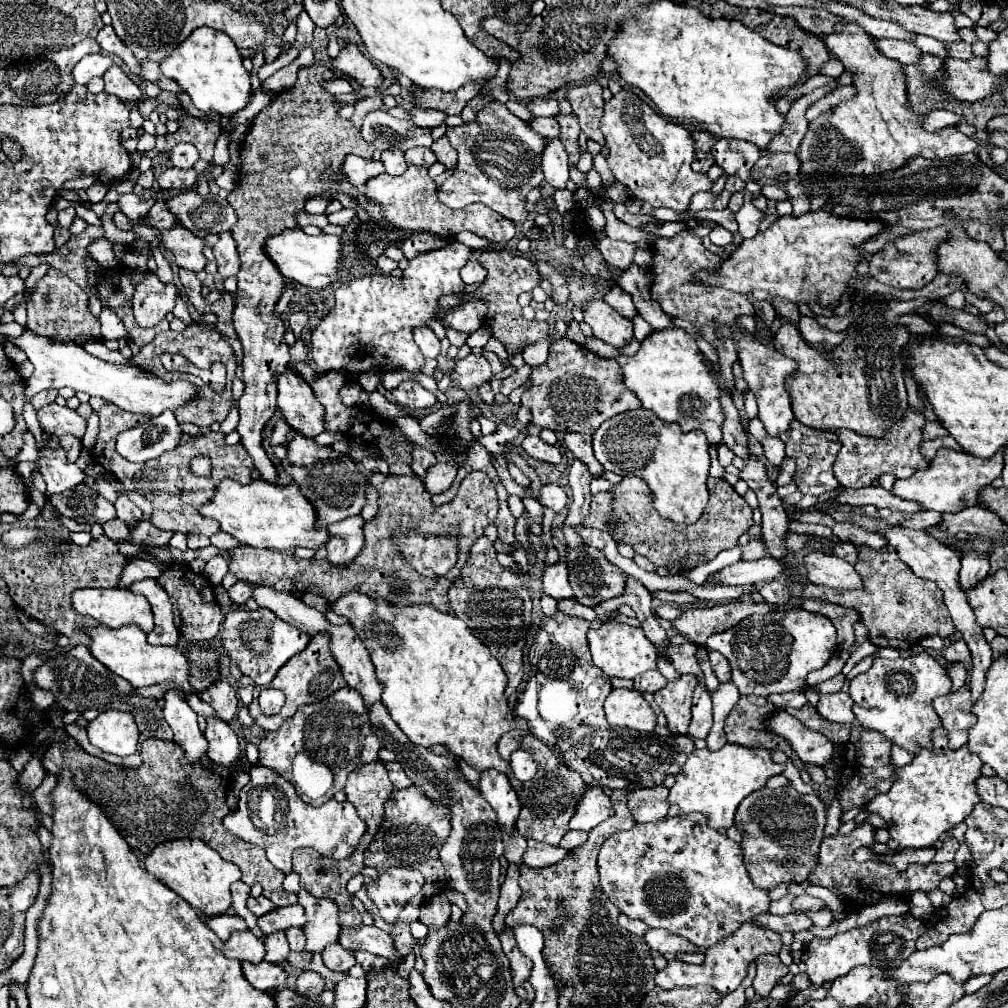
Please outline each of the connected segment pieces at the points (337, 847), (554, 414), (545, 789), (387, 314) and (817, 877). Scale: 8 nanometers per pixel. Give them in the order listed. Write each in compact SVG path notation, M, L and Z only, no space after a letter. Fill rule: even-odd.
M255 765L249 776L249 783L240 791L240 807L224 817L224 827L238 839L262 847L274 867L290 873L292 851L298 847L312 847L320 855L338 861L348 859L356 851L366 831L366 823L358 817L352 803L330 799L320 807L312 807L298 797L294 785L280 775L274 775L267 767Z
M566 337L550 345L548 361L534 367L530 377L532 387L522 395L522 405L532 411L530 423L542 429L592 435L612 415L640 407L638 397L624 387L622 371L614 359L602 359Z
M524 735L520 741L520 749L530 751L534 755L534 761L538 763L538 773L530 783L522 785L522 795L520 795L520 817L516 821L516 829L520 835L530 837L534 841L542 841L548 845L556 845L560 837L568 831L568 821L574 813L574 805L582 791L586 789L586 783L582 781L580 775L570 771L566 765L558 761L558 757L536 737Z
M452 241L442 249L434 249L434 251L426 251L418 257L414 257L410 261L410 265L402 271L402 277L392 277L392 275L362 275L356 277L352 281L346 281L342 285L336 287L336 305L334 309L316 325L316 329L312 329L310 335L310 359L318 365L320 371L344 371L350 375L364 375L368 371L396 371L396 369L404 369L412 375L420 373L420 367L424 365L424 357L418 351L414 339L412 339L412 327L418 325L428 325L432 319L450 325L452 329L472 335L474 331L478 331L486 319L486 303L482 303L482 299L462 299L458 305L450 307L444 315L440 313L440 297L442 295L466 295L466 285L460 279L460 267L466 263L466 259L470 259L470 247L462 245L460 241ZM468 311L472 315L472 327L462 327L462 325L470 325L470 323L462 323L468 321L464 317L468 317Z
M860 823L846 837L840 837L840 835L824 837L824 841L820 845L820 853L818 853L818 867L816 867L814 875L810 875L808 881L812 885L820 885L820 887L834 891L844 901L854 901L854 905L872 905L872 903L878 903L892 895L908 899L914 891L934 891L942 877L956 873L956 865L952 861L928 863L928 865L908 865L908 869L904 873L896 871L896 867L888 865L888 863L876 863L876 861L856 863L852 857L854 851L864 845L870 847L874 843L872 835L874 835L874 827L870 823Z

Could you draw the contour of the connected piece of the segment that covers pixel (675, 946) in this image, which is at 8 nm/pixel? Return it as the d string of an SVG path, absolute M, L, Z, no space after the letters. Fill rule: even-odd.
M648 929L644 935L644 941L648 943L650 949L658 951L658 953L678 953L678 951L686 951L686 953L696 953L696 947L692 943L688 943L686 939L672 935L666 929Z

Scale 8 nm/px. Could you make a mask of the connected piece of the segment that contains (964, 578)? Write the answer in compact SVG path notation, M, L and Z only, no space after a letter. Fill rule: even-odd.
M966 553L962 557L962 569L960 569L960 585L964 591L970 591L970 587L976 587L986 579L990 569L990 563L980 553Z

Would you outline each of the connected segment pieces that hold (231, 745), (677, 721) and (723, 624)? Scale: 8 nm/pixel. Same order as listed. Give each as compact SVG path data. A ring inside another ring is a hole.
M208 717L208 727L204 731L210 747L208 747L208 757L218 763L228 767L230 771L238 773L240 771L240 759L242 759L242 749L238 743L238 735L228 723L222 723L222 719Z
M682 675L678 681L668 683L662 691L654 693L654 701L666 715L668 729L674 733L686 733L690 725L692 691L696 687L694 675Z
M728 601L706 609L686 607L682 609L682 615L672 621L672 625L686 639L690 639L696 645L702 645L710 635L734 627L744 617L752 613L768 613L768 611L772 611L772 605L768 603L756 605L754 601Z

